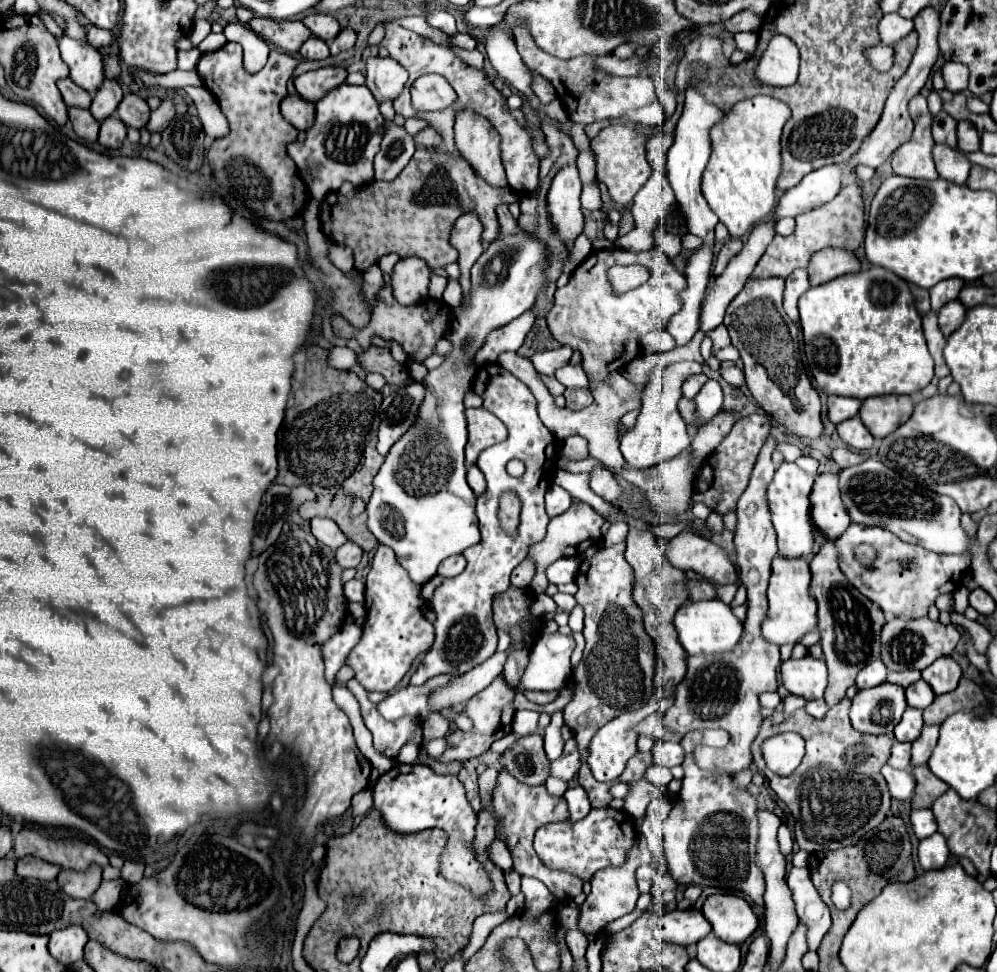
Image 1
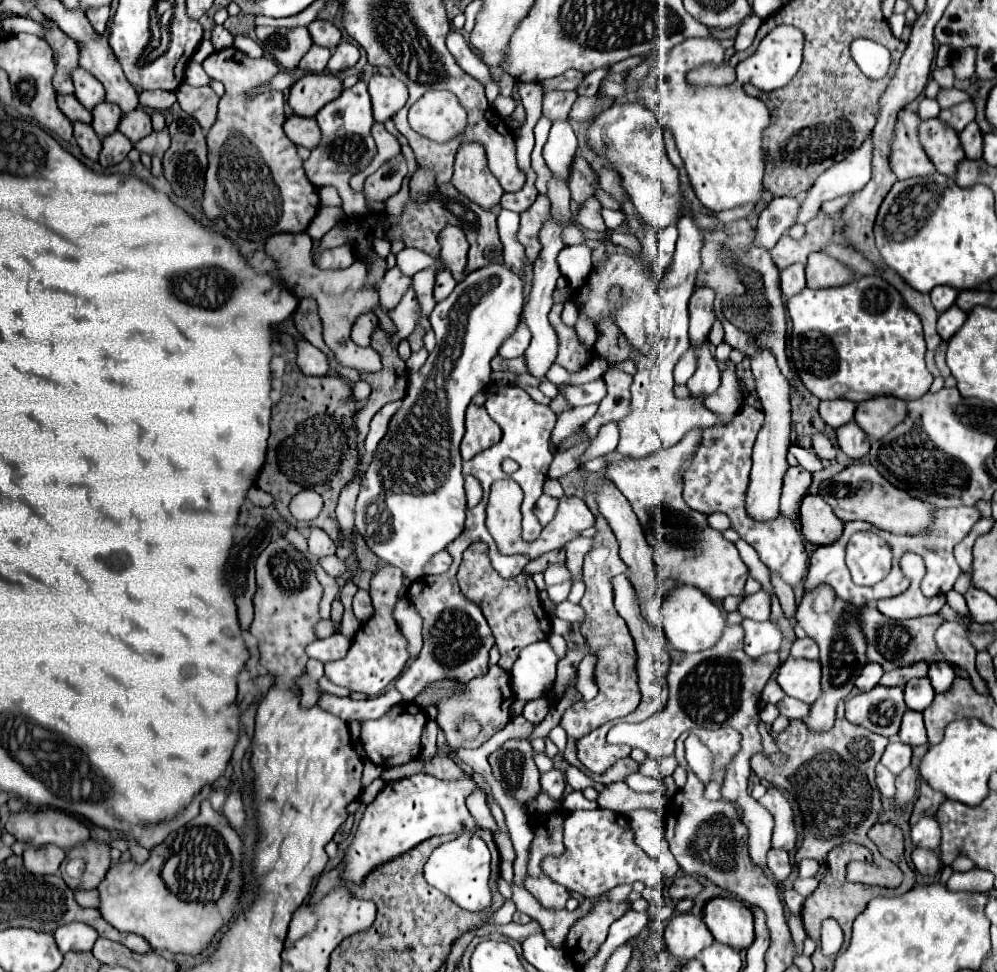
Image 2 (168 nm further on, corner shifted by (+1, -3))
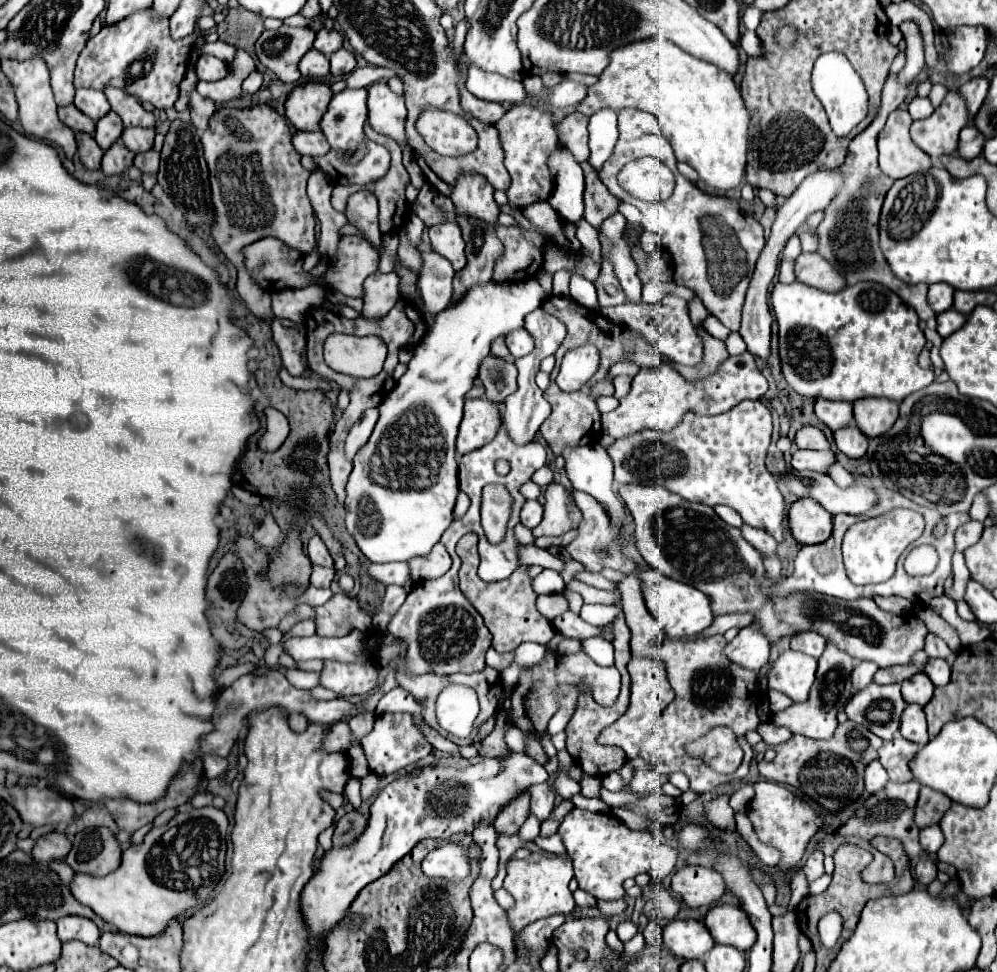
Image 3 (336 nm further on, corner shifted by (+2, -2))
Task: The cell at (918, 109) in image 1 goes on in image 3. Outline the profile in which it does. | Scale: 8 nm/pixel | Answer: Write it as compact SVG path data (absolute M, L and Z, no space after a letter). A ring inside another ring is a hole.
M894 110L888 116L884 130L878 134L880 170L898 180L916 172L926 172L932 168L930 156L926 156L910 138L912 118L908 110Z

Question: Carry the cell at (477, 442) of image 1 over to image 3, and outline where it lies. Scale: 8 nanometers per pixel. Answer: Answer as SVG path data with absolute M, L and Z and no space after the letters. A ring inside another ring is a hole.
M466 400L464 420L456 442L458 454L468 454L488 444L500 428L500 412L490 400Z

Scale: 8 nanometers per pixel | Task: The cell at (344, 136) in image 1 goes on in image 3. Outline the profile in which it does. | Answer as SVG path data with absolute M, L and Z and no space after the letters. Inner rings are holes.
M346 88L338 94L334 94L326 114L322 116L320 130L328 138L330 152L324 156L314 158L314 164L318 170L322 170L328 178L332 178L334 184L352 184L354 182L354 166L366 156L366 134L364 134L364 124L368 118L368 108L366 108L366 88Z

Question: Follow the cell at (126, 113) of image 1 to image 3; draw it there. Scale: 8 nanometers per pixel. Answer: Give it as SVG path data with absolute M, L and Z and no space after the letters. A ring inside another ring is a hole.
M130 126L124 128L122 132L122 142L126 148L134 150L134 152L142 152L142 150L150 150L154 146L154 128L140 128L140 126Z

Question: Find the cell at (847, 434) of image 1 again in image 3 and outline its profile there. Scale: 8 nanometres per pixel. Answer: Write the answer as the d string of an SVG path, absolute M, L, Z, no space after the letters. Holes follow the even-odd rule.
M856 424L840 428L834 432L834 442L842 454L848 458L862 458L868 450L868 438L858 430Z

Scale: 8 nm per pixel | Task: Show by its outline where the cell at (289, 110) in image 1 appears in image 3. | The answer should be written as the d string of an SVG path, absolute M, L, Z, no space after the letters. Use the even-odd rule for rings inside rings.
M298 130L294 136L292 136L292 144L294 148L304 154L304 156L322 156L326 154L330 148L328 148L328 142L326 142L326 136L322 134L322 130L314 130L314 132L306 132L306 130Z

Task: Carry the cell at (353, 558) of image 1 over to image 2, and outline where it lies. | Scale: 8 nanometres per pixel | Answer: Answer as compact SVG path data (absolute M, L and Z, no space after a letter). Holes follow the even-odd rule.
M331 555L331 557L323 557L319 559L319 565L325 569L327 575L331 577L341 577L345 571L347 571L347 565L345 561L341 561L337 555Z

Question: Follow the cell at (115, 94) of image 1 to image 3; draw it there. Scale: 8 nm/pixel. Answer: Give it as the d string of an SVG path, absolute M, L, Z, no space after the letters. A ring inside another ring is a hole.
M112 110L102 116L98 122L96 122L96 132L94 132L94 138L96 142L100 144L100 148L110 148L122 134L124 126L122 126L122 118L118 118L118 114L114 114Z

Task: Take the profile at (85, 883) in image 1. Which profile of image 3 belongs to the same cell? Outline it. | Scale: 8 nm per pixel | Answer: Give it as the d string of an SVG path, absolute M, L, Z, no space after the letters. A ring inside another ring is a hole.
M86 828L74 836L72 850L64 862L76 874L106 876L120 866L122 850L108 828Z

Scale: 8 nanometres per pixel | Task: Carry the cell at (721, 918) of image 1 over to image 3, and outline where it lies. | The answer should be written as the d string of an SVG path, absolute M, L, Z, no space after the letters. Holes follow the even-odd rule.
M716 904L708 910L704 924L718 944L730 944L740 952L748 952L756 942L750 918L740 906Z

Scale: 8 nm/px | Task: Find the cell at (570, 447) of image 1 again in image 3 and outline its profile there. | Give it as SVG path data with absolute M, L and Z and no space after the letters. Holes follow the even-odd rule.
M542 466L540 470L536 470L534 478L532 478L532 482L536 482L542 488L546 488L548 484L552 484L552 480L554 480L554 470L550 470L548 466Z

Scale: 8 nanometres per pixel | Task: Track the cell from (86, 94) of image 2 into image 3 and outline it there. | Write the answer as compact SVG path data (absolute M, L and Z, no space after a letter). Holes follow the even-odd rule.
M78 88L74 104L76 104L78 110L82 110L94 122L98 118L102 118L110 110L110 104L108 104L104 92L102 90L94 90L94 88Z

